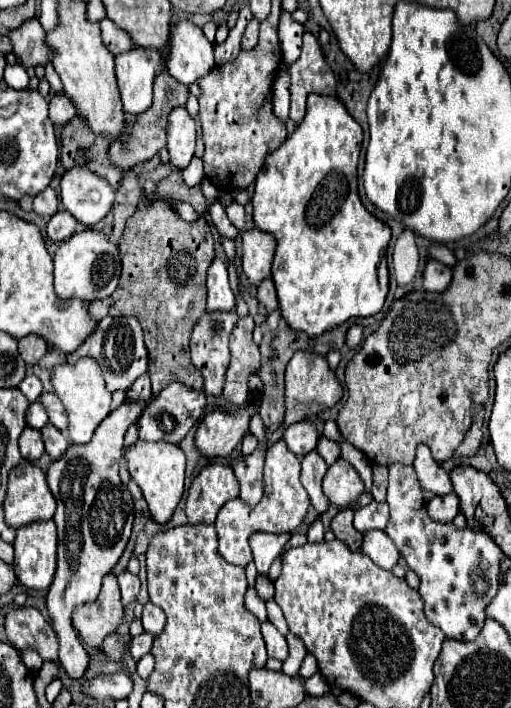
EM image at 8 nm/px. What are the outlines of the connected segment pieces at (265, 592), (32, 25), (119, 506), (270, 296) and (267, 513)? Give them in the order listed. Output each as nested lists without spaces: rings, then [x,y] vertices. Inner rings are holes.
[[[259,575],[259,577],[257,577],[255,589],[257,589],[257,595],[259,595],[263,601],[269,601],[269,599],[273,597],[273,593],[275,593],[275,587],[273,587],[273,583],[269,581],[267,575]]]
[[[33,17],[31,21],[25,21],[19,29],[11,31],[11,43],[13,43],[13,53],[25,69],[33,69],[37,65],[45,67],[53,59],[53,51],[45,41],[47,33],[41,27],[39,19]]]
[[[123,403],[101,421],[87,445],[69,445],[65,455],[53,461],[47,469],[47,485],[57,501],[53,521],[57,525],[59,537],[57,573],[47,593],[47,613],[59,641],[59,663],[73,679],[83,677],[89,665],[89,655],[73,629],[71,611],[75,611],[79,605],[95,601],[103,577],[113,571],[131,535],[133,497],[121,483],[117,471],[123,457],[123,435],[127,427],[137,417],[141,417],[143,409],[143,403]],[[71,541],[79,543],[77,555],[71,555],[67,551],[67,545]]]
[[[267,277],[267,281],[263,281],[259,287],[257,287],[257,301],[259,305],[271,313],[275,311],[279,305],[277,305],[277,293],[275,293],[275,285],[273,285],[273,279]]]
[[[277,441],[265,457],[265,469],[263,469],[263,485],[265,485],[265,497],[263,501],[255,507],[249,509],[239,497],[235,501],[227,501],[215,521],[215,529],[219,535],[219,553],[225,561],[235,563],[235,565],[247,565],[251,563],[251,549],[249,549],[249,535],[255,531],[269,531],[269,533],[293,533],[293,529],[303,521],[307,507],[309,507],[309,497],[307,491],[303,489],[299,481],[299,471],[301,463],[295,453],[291,453],[285,445],[285,441]]]

